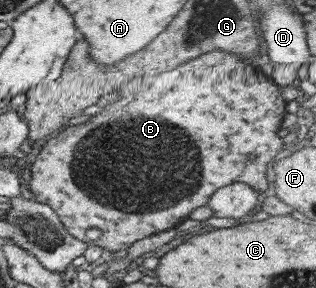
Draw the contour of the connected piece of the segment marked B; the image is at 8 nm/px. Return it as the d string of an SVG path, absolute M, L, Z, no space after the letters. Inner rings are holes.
M210 50L210 52L188 60L186 64L180 64L178 68L168 70L166 74L156 74L156 76L144 74L132 78L132 80L126 80L118 89L116 92L120 95L120 99L103 106L99 113L92 115L86 122L66 126L66 130L62 130L62 134L56 134L54 138L46 139L46 142L36 149L34 161L28 166L30 181L24 184L28 184L30 190L24 191L24 194L40 204L49 206L57 214L68 234L89 243L86 230L94 228L94 230L100 230L100 236L92 241L93 244L112 252L122 251L122 248L128 248L130 244L136 243L146 236L176 227L184 221L184 218L187 218L194 208L204 206L212 192L216 192L218 188L224 188L228 184L242 182L253 187L260 197L264 196L262 193L268 188L266 168L278 151L285 147L282 144L282 137L277 136L276 132L280 129L280 120L287 108L286 102L280 97L279 87L272 82L267 69L252 67L242 59L240 54L230 54L224 50Z

